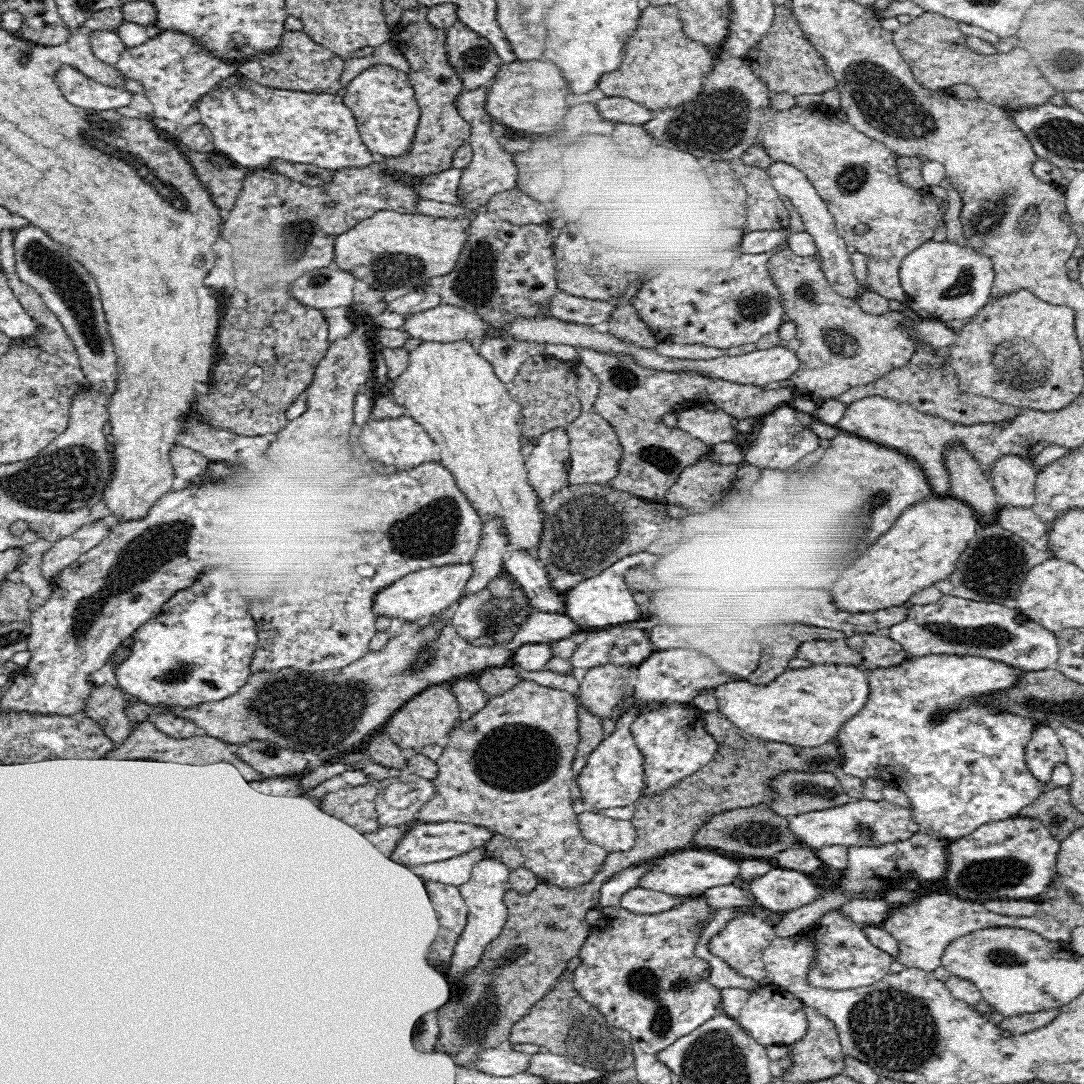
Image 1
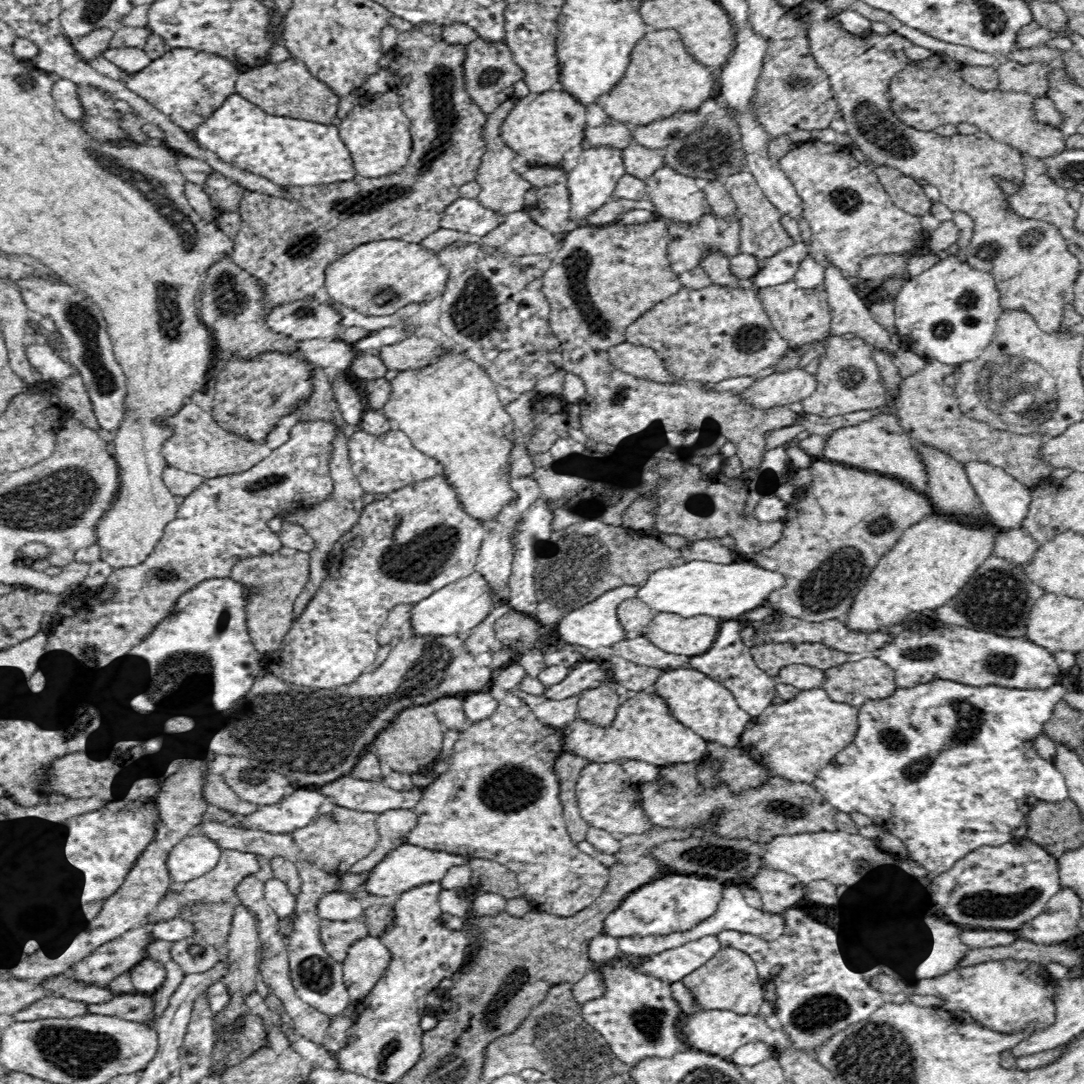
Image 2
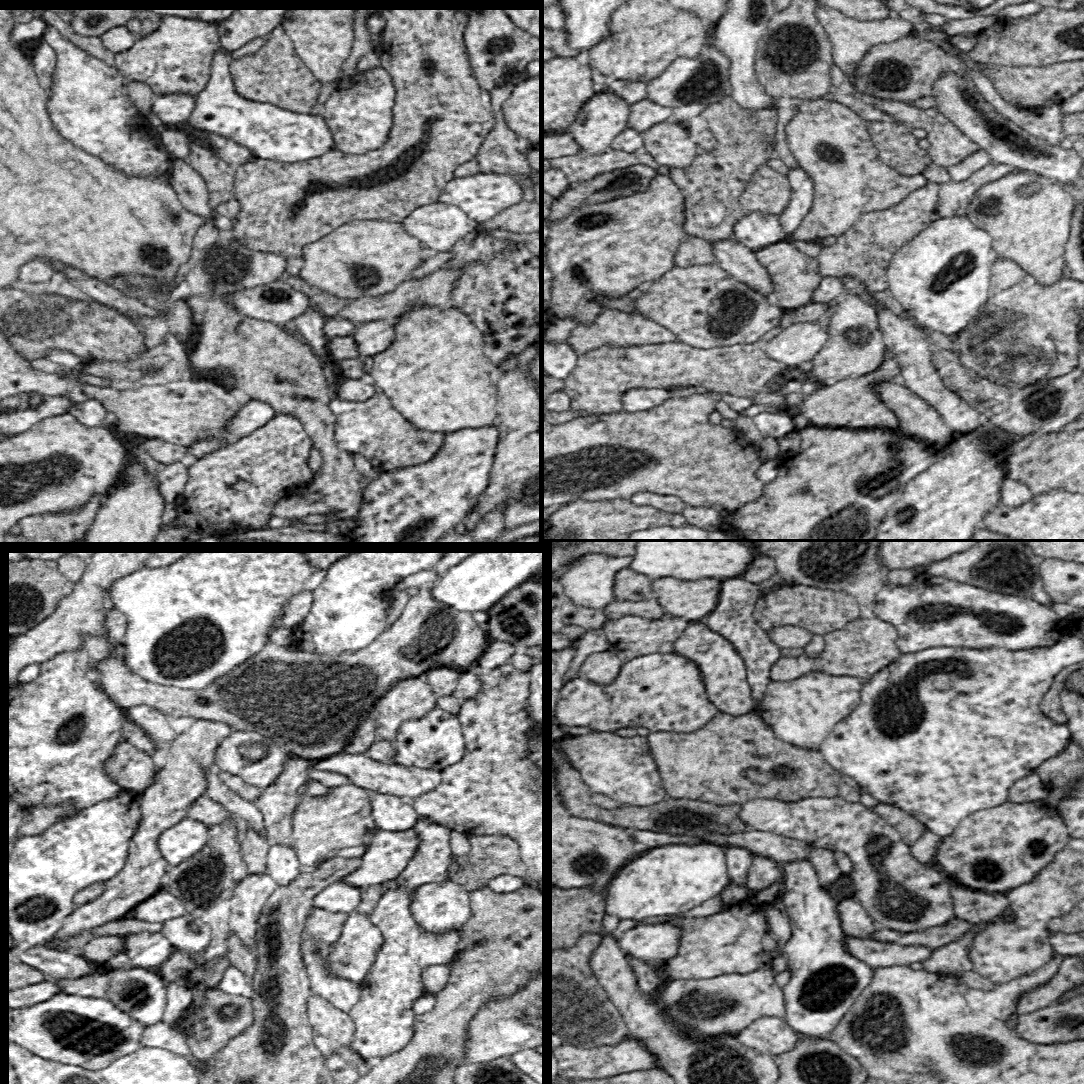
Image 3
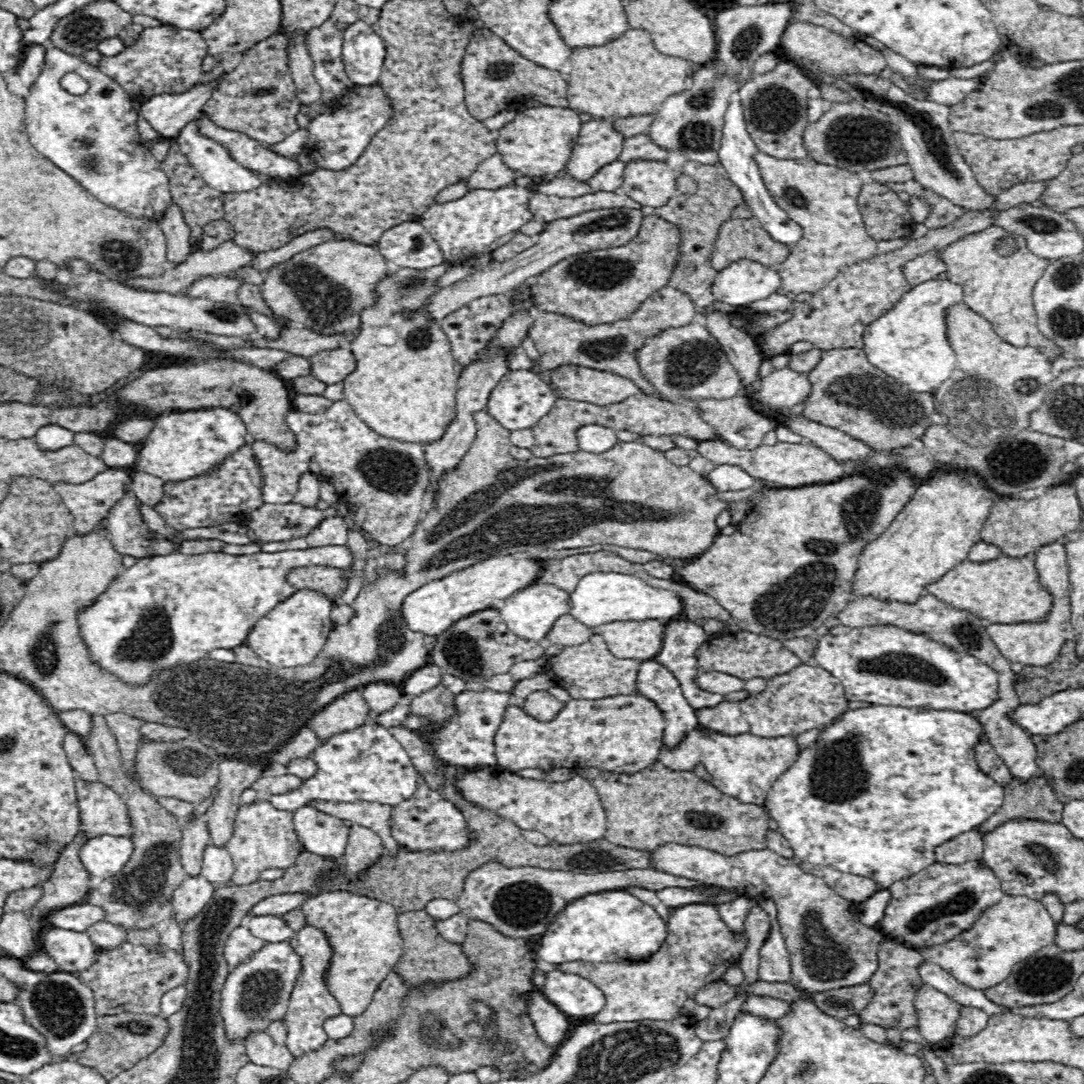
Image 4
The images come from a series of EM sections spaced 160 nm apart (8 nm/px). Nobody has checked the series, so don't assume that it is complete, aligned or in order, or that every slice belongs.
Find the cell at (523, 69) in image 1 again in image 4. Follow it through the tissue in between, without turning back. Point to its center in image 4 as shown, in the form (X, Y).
(540, 141)

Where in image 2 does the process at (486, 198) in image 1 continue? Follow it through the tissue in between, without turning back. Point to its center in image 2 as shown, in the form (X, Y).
(502, 190)

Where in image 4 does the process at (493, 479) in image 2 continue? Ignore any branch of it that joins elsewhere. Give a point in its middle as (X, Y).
(405, 384)

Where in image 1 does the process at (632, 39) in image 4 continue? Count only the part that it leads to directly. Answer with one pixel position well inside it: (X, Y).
(662, 69)

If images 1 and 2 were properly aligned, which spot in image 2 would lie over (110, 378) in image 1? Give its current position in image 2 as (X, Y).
(112, 405)

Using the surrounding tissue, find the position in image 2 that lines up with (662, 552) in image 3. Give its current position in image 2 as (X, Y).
(653, 583)

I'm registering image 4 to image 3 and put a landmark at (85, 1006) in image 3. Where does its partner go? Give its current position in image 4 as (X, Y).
(19, 1015)

